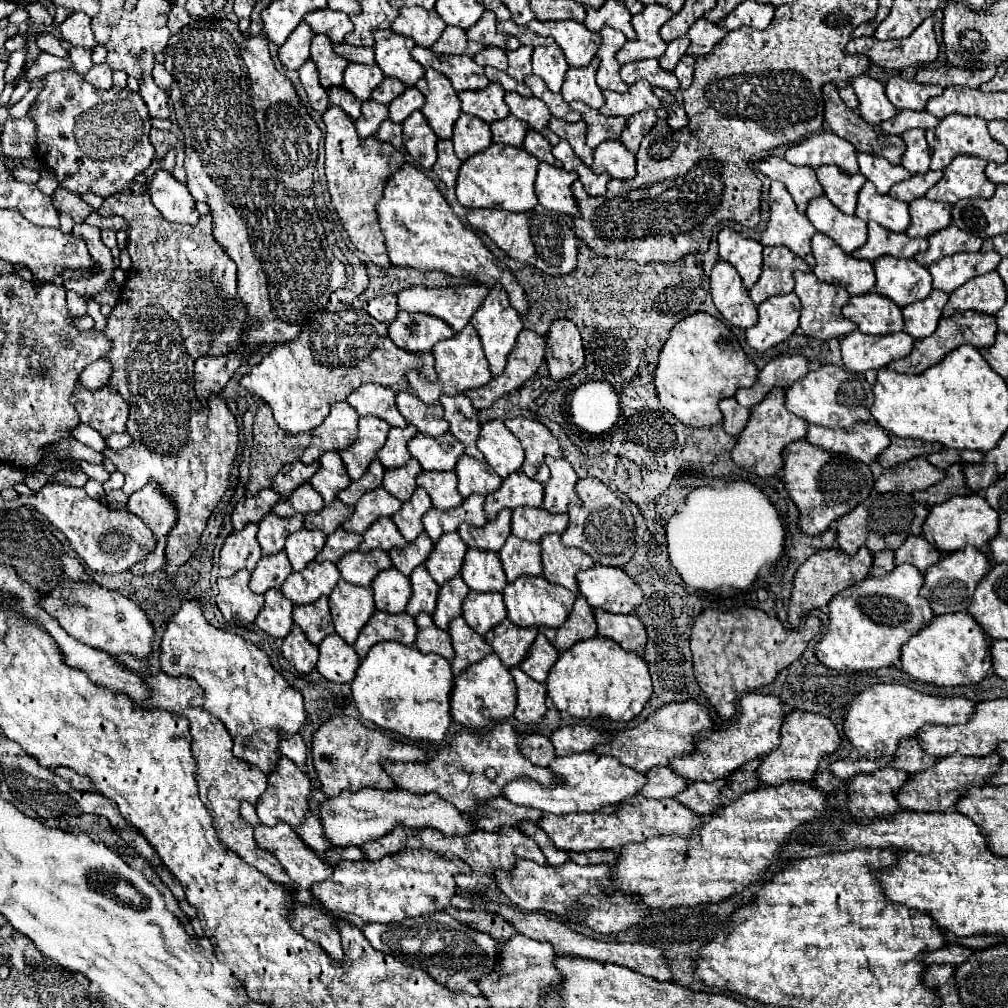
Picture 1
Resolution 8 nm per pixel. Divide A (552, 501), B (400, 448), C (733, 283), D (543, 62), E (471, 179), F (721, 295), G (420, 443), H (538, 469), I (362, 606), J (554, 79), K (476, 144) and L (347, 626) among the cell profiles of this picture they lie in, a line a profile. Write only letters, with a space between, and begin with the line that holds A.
A
B
C F
D J
E
G
H
I L
K

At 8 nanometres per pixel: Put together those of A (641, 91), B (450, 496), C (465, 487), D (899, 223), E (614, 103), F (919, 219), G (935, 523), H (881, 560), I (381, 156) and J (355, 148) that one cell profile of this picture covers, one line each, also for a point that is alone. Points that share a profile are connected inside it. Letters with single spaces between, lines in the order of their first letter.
A E
B
C
D
F
G
H
I J

